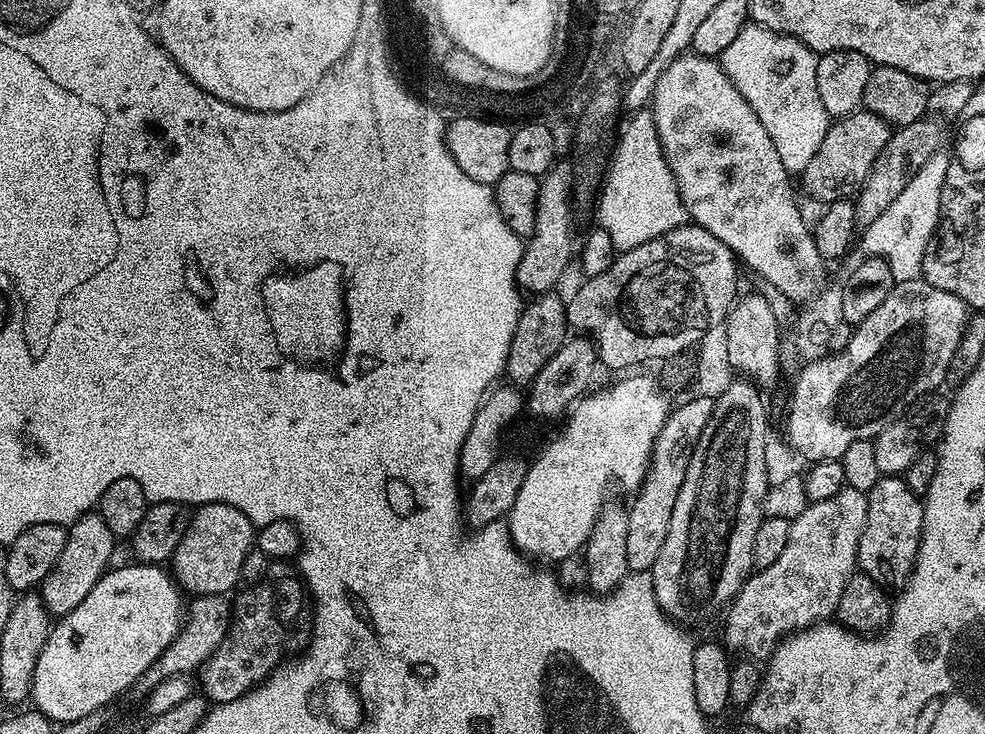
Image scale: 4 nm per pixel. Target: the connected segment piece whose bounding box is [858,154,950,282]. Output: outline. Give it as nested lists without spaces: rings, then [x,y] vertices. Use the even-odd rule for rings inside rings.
[[[937,154],[930,157],[925,164],[919,165],[909,175],[905,188],[894,202],[868,228],[863,229],[864,237],[861,240],[859,237],[858,246],[860,242],[864,254],[878,256],[887,262],[893,281],[921,279],[924,255],[928,243],[936,236],[936,226],[940,222],[940,191],[949,163],[949,157]]]

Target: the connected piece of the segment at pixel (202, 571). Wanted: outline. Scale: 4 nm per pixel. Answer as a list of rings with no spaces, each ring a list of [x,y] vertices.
[[[202,504],[191,513],[188,529],[184,531],[182,542],[178,542],[176,552],[170,561],[170,572],[177,585],[193,597],[202,595],[220,595],[230,593],[236,583],[241,583],[243,560],[254,547],[254,526],[242,510],[229,504]]]

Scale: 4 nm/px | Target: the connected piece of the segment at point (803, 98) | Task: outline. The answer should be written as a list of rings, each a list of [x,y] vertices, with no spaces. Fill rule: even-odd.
[[[751,22],[745,24],[738,38],[734,38],[734,42],[730,42],[730,46],[726,46],[724,53],[718,57],[718,63],[730,82],[734,82],[746,102],[750,102],[754,114],[758,114],[762,126],[766,126],[766,134],[770,134],[770,142],[774,142],[774,150],[778,150],[778,158],[782,158],[782,166],[786,166],[789,174],[803,172],[810,158],[818,153],[818,146],[822,145],[830,125],[828,111],[818,94],[817,59],[817,53],[811,52],[801,40]]]

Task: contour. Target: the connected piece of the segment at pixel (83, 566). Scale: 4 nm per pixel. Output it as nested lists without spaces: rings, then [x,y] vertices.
[[[96,510],[79,516],[67,529],[67,534],[66,546],[62,546],[62,554],[58,554],[56,567],[38,586],[38,593],[45,606],[56,618],[74,610],[74,606],[78,606],[78,602],[82,602],[82,598],[86,598],[86,594],[94,590],[101,576],[108,570],[110,552],[118,543],[117,537],[112,535],[109,526],[106,526],[106,522]]]

